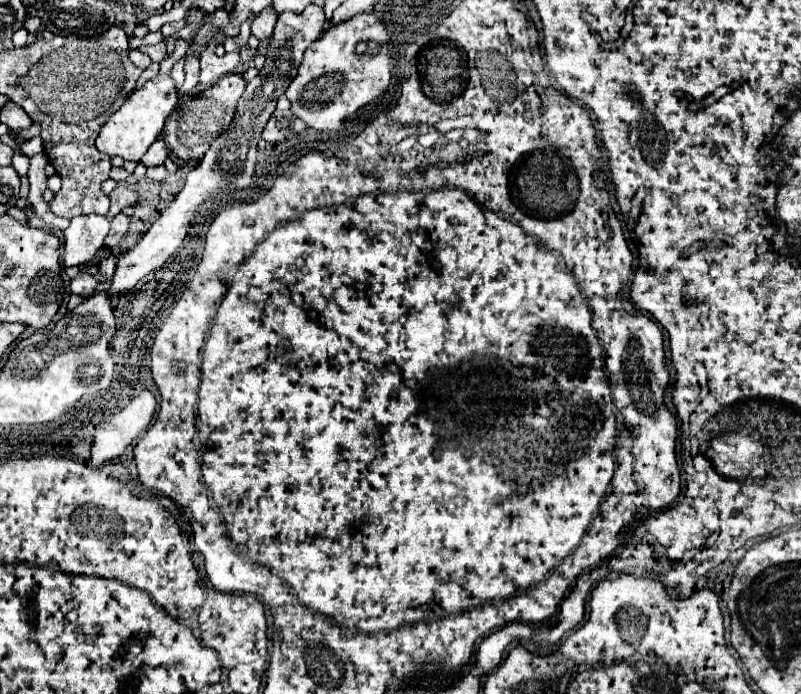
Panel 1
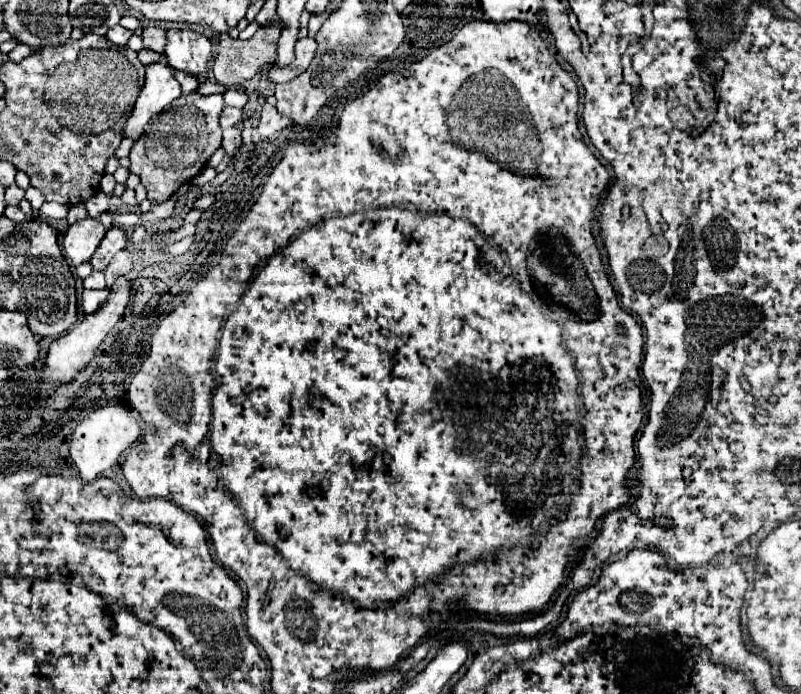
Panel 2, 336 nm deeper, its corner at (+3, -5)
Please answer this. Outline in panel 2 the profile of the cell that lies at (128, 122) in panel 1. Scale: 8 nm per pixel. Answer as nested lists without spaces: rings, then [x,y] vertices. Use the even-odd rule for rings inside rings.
[[[164,61],[146,65],[146,83],[140,91],[132,115],[128,117],[124,137],[136,141],[144,133],[146,123],[178,97],[180,97],[180,83],[174,77],[174,69]]]

